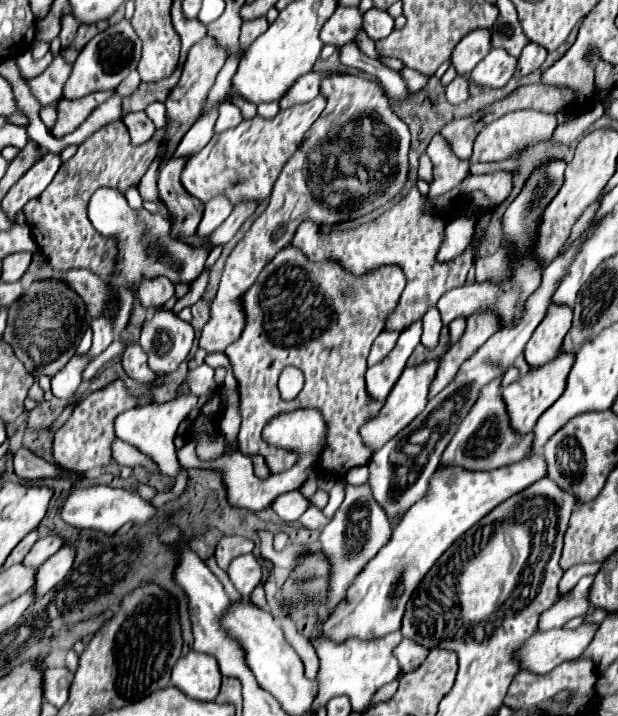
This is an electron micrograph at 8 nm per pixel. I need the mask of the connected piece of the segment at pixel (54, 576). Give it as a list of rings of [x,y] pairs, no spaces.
[[[64,545],[58,553],[54,553],[36,573],[36,597],[46,595],[54,585],[58,585],[70,571],[74,559],[76,551],[70,545]]]

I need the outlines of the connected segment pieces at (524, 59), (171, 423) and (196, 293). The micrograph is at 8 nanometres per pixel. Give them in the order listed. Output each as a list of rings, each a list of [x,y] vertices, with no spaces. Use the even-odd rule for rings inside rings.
[[[528,43],[524,47],[524,51],[522,51],[522,55],[518,57],[518,65],[516,65],[514,77],[524,77],[524,75],[536,71],[544,63],[544,59],[546,59],[544,47],[540,47],[536,43]]]
[[[184,393],[176,401],[170,401],[170,403],[162,403],[162,405],[152,403],[146,407],[128,409],[114,419],[114,433],[118,439],[134,445],[138,451],[148,455],[158,465],[162,475],[176,477],[180,471],[180,463],[176,457],[176,449],[174,449],[174,437],[176,437],[178,425],[188,417],[188,413],[196,407],[196,403],[198,403],[196,395]]]
[[[204,271],[204,273],[200,275],[200,279],[198,279],[196,283],[192,283],[192,287],[190,287],[190,291],[188,291],[188,295],[186,295],[184,299],[180,299],[180,301],[174,303],[174,307],[172,307],[173,312],[177,314],[180,312],[180,309],[194,305],[194,303],[202,297],[202,293],[204,293],[204,289],[206,289],[206,283],[208,283],[208,271]]]

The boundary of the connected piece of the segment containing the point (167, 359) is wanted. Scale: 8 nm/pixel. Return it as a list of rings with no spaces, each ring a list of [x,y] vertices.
[[[156,309],[150,313],[154,315],[142,327],[140,347],[146,351],[152,371],[172,373],[188,357],[194,341],[194,329],[172,311]]]

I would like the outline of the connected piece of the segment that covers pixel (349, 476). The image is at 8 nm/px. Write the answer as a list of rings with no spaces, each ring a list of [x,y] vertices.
[[[364,465],[362,467],[355,467],[351,469],[345,476],[347,483],[352,485],[362,485],[364,484],[369,475],[369,467],[368,465]]]

